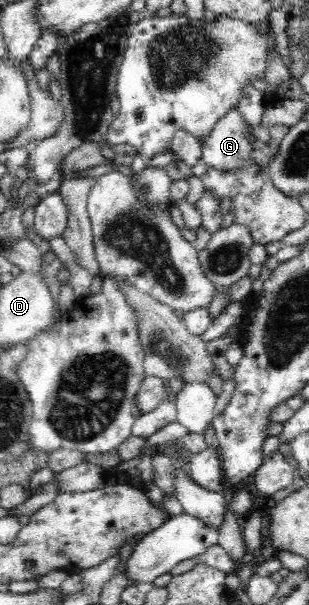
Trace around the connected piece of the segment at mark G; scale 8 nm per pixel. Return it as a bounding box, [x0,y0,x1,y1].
[202,109,255,172]

